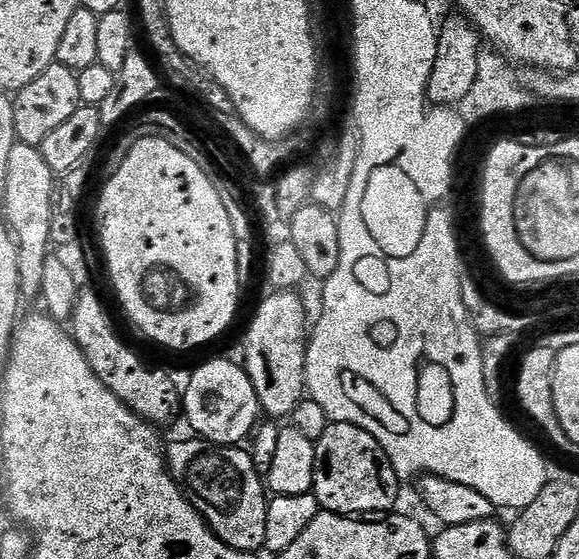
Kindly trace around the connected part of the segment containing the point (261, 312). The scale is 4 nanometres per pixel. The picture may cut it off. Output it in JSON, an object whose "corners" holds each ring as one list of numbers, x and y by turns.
{"corners":[[273,292,257,306,249,331,245,334,243,367,258,394,258,404,270,419,288,419,293,409,307,397,305,365,307,364,307,322,305,306,297,292]]}

